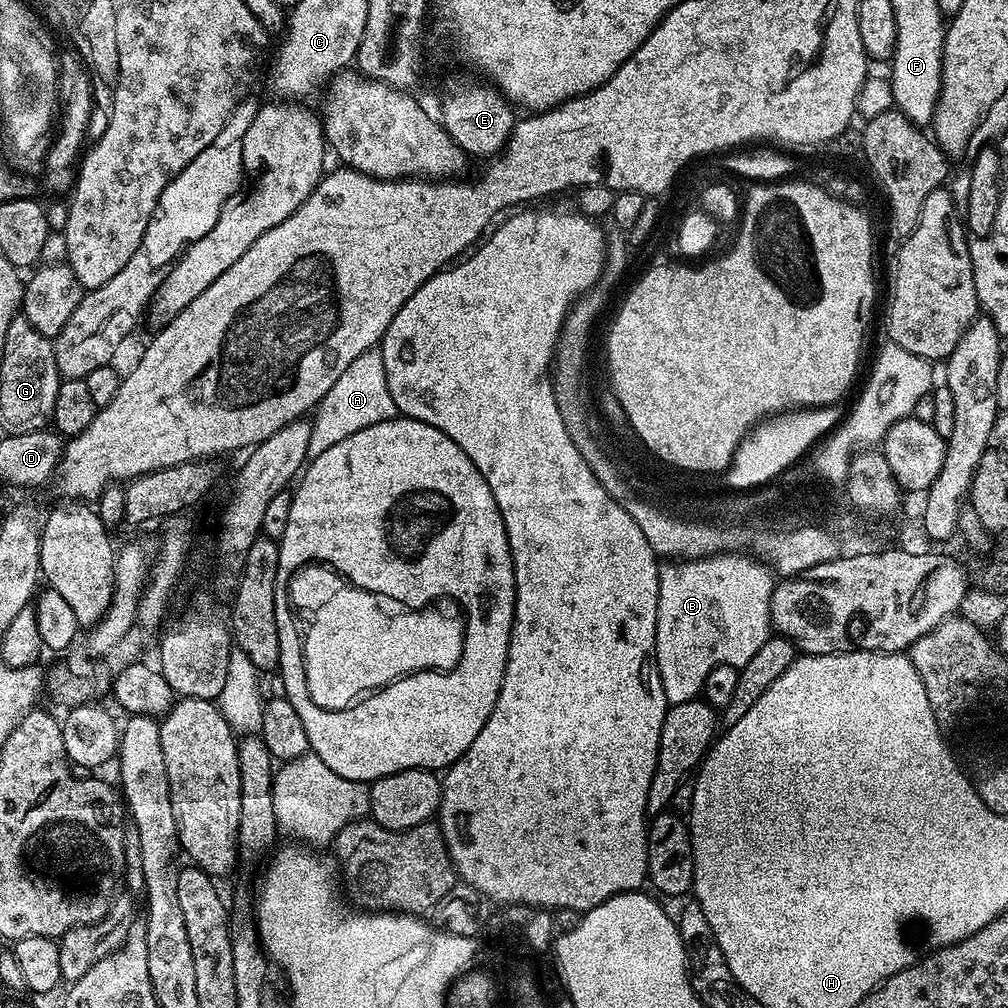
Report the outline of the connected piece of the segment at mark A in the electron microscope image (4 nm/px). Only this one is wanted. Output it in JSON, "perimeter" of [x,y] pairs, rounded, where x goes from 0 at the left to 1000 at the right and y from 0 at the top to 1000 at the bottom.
{"perimeter":[[[375,347],[355,351],[355,355],[343,363],[335,379],[323,387],[312,406],[306,451],[319,450],[319,446],[327,446],[327,442],[339,438],[339,435],[347,435],[347,431],[363,427],[363,423],[391,417],[394,413],[391,395],[387,395],[387,383],[383,383],[383,363],[379,363],[379,351]]]}

